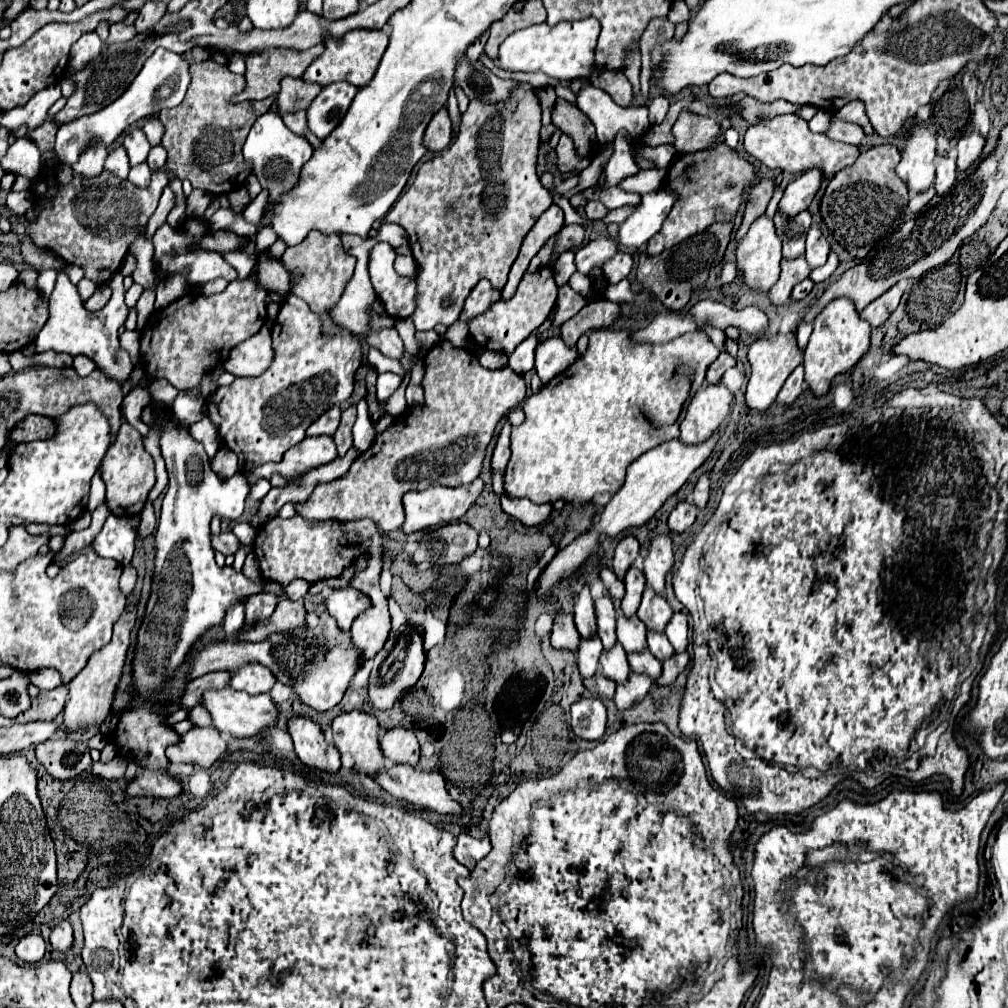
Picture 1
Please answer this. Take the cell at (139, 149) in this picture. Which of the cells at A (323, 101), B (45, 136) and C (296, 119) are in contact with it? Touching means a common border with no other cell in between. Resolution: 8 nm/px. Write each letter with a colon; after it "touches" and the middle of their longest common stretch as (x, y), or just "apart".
A: apart
B: apart
C: apart

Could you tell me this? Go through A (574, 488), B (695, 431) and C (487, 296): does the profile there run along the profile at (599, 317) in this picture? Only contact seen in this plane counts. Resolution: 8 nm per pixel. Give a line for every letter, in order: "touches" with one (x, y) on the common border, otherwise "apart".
A: touches (600, 328)
B: apart
C: apart

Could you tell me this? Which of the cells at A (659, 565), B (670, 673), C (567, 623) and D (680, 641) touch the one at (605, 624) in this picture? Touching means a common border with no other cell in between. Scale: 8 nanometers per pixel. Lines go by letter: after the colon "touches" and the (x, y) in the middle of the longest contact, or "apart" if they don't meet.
A: apart
B: apart
C: apart
D: apart

